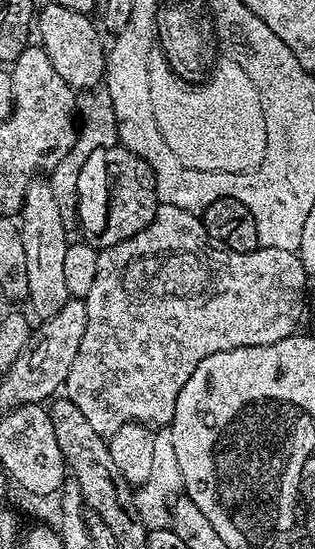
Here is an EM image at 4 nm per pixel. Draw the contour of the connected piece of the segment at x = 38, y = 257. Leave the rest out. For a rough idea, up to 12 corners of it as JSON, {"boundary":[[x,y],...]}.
{"boundary":[[33,181],[18,212],[27,302],[37,320],[70,298],[69,228],[51,182]]}

